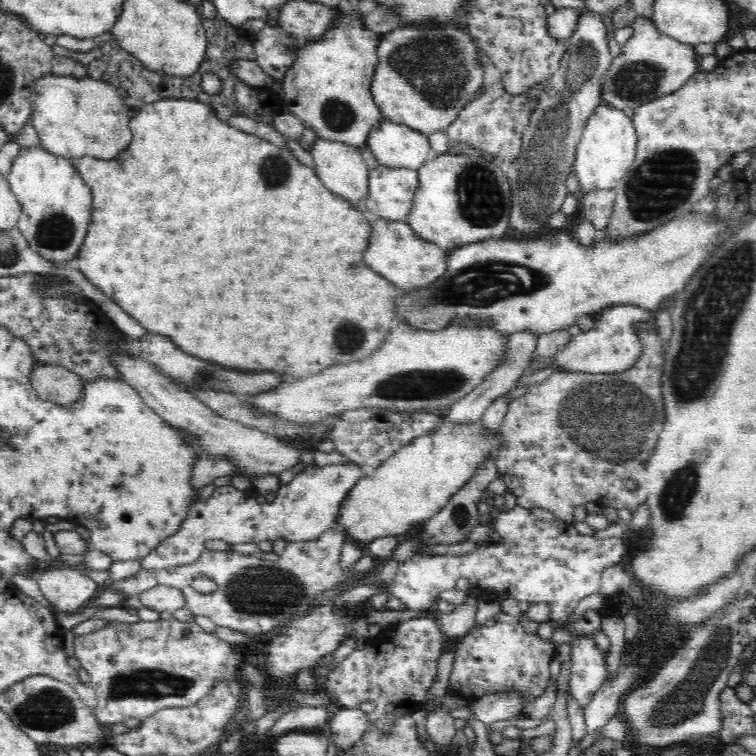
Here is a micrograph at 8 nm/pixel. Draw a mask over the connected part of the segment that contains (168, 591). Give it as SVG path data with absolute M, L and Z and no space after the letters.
M154 585L136 596L134 603L137 606L146 606L156 612L174 612L185 606L182 592L178 588L166 585Z

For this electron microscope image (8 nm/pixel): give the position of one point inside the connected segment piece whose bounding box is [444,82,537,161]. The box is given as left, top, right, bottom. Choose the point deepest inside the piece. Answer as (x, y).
(492, 122)

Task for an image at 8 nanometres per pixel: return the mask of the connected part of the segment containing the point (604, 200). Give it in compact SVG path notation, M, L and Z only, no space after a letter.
M591 190L578 195L580 202L579 214L583 220L589 220L597 230L602 230L612 214L612 205L615 203L615 191Z

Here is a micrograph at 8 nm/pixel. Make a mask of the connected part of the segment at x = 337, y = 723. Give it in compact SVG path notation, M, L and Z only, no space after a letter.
M339 708L326 725L326 732L338 749L350 748L368 727L368 714L358 709Z

